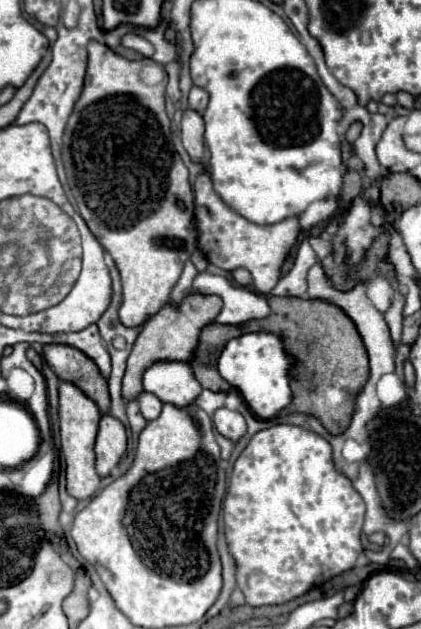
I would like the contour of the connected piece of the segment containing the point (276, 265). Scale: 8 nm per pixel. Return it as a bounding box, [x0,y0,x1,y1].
[193,172,299,294]

